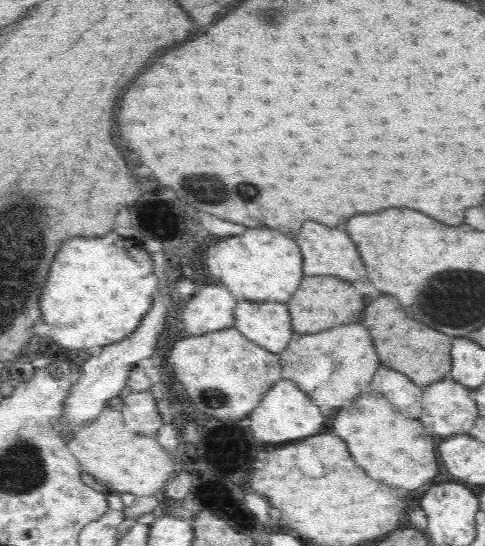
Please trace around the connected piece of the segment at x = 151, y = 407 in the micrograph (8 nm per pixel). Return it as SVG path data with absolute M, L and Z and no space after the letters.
M150 390L131 392L122 401L125 425L131 431L141 435L155 435L161 429L163 416L157 410L157 402Z

